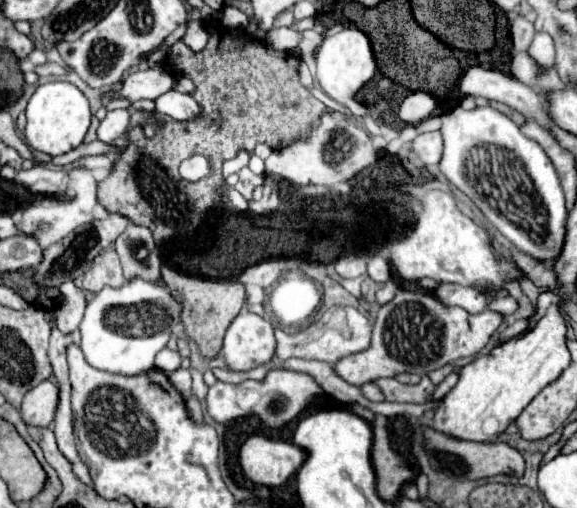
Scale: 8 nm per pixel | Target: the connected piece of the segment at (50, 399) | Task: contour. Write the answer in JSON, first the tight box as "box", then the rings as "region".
{"box":[21,380,57,428],"region":[[[49,380],[41,382],[39,386],[31,388],[21,404],[21,416],[27,426],[45,428],[53,422],[55,406],[57,406],[57,386]]]}

